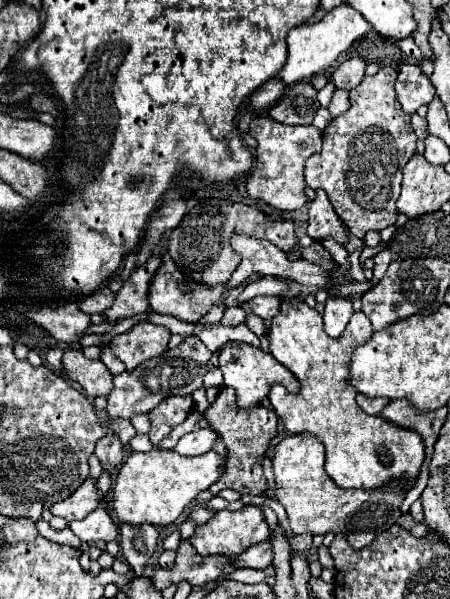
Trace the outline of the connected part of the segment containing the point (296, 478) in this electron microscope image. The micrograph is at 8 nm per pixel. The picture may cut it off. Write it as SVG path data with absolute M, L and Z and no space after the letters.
M298 433L298 435L282 439L276 445L272 469L276 475L276 499L284 505L288 519L290 519L290 527L296 535L306 533L306 531L310 531L312 535L326 535L328 531L344 533L348 543L356 551L370 545L378 535L388 531L388 527L396 525L396 521L400 519L400 505L402 505L402 501L410 489L410 485L406 481L392 481L388 485L388 489L378 487L372 491L368 491L368 489L340 489L324 471L324 445L320 443L318 437L314 437L310 433Z

